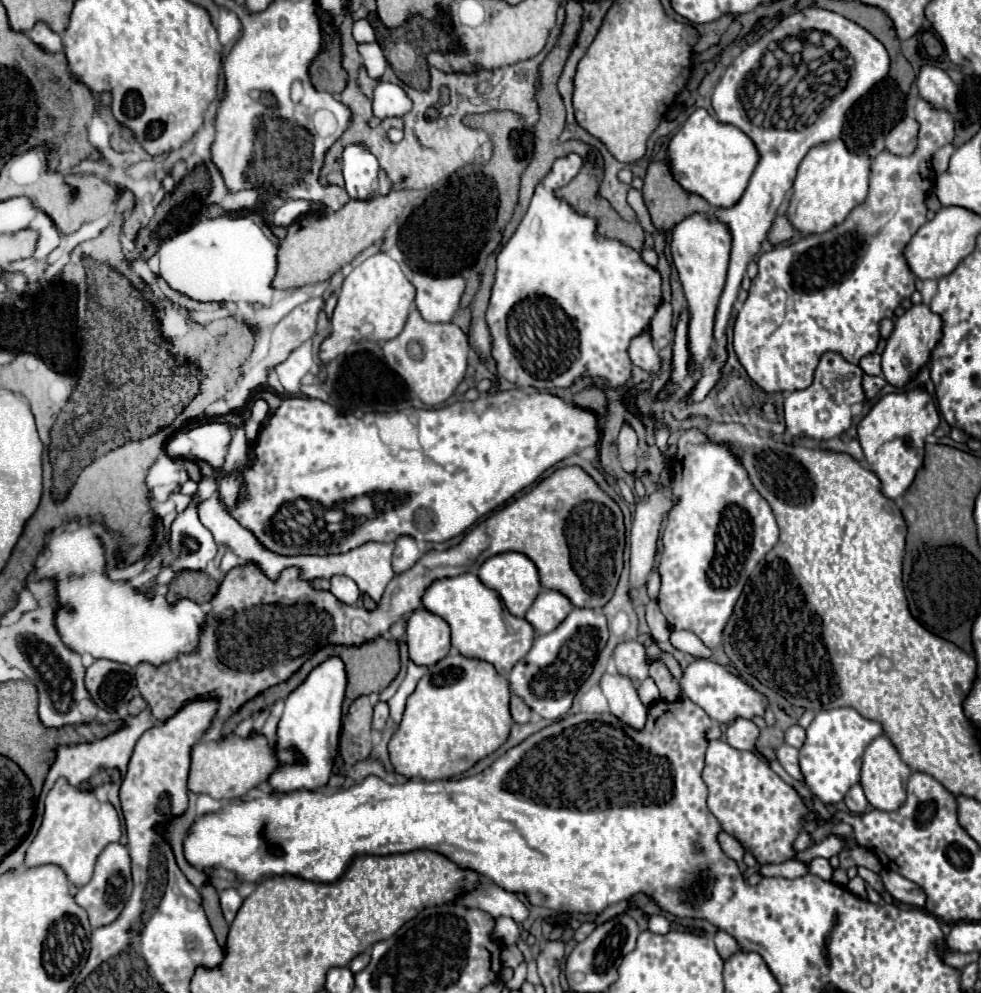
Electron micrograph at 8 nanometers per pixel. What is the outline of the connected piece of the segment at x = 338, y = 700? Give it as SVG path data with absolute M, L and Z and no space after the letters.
M332 657L320 663L308 679L286 697L284 713L278 721L274 751L290 749L298 753L298 759L292 763L278 763L278 767L268 775L268 785L274 791L318 791L328 785L334 757L338 755L338 735L342 719L342 701L346 689L344 663L338 657Z

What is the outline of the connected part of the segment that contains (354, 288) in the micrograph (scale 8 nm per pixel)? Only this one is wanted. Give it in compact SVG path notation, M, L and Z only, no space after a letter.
M374 253L364 263L354 267L352 273L344 279L342 289L338 293L338 305L330 319L332 331L320 345L322 365L316 373L316 379L320 383L326 383L328 365L336 361L340 355L344 355L352 343L364 339L366 331L368 331L368 341L390 341L398 337L414 303L414 291L416 289L406 279L400 265L386 253Z

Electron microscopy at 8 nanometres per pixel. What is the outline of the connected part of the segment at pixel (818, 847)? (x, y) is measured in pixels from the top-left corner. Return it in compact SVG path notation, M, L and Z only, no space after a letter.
M830 835L821 843L816 844L806 850L797 852L795 860L804 864L808 864L816 857L830 859L832 856L838 855L842 851L842 841L837 835Z

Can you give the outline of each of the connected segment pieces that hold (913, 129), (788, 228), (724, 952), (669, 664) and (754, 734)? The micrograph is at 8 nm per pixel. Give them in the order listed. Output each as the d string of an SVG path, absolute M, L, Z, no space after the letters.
M910 117L902 119L886 137L886 149L892 155L910 155L916 149L918 123Z
M780 211L780 213L776 215L776 219L774 219L774 223L772 223L772 229L770 229L770 233L768 233L768 239L770 239L770 243L778 245L778 243L782 243L782 241L788 241L788 239L792 239L794 235L796 235L796 231L792 229L792 225L790 225L790 221L786 219L784 211Z
M718 931L718 933L716 933L714 943L716 943L716 949L718 949L722 961L730 959L730 955L734 955L734 951L738 949L738 947L736 947L736 941L734 941L728 933L724 933L724 931Z
M662 651L660 653L660 657L656 657L656 661L660 661L670 673L672 673L672 677L676 679L676 681L680 681L682 679L682 667L678 665L678 661L674 659L674 655L672 653L668 653L668 651Z
M738 719L734 725L726 729L726 741L740 751L754 751L758 735L760 729L754 725L754 721L748 719Z

